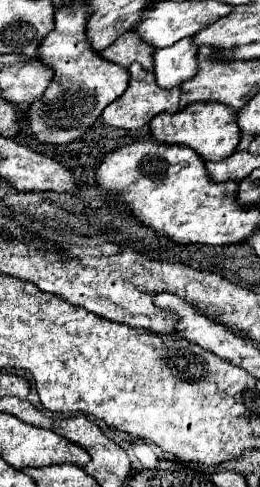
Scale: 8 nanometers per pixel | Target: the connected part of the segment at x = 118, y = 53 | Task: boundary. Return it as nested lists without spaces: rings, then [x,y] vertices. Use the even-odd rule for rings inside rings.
[[[125,32],[119,40],[115,40],[109,48],[101,52],[105,60],[111,60],[119,66],[131,66],[133,62],[139,62],[145,70],[153,70],[153,52],[155,48],[141,40],[137,32]]]

